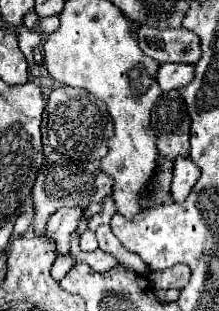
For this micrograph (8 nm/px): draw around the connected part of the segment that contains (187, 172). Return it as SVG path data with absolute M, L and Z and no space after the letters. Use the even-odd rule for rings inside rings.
M180 156L174 160L174 170L172 170L172 196L176 202L184 202L186 196L190 194L192 186L200 178L200 168L186 156Z

